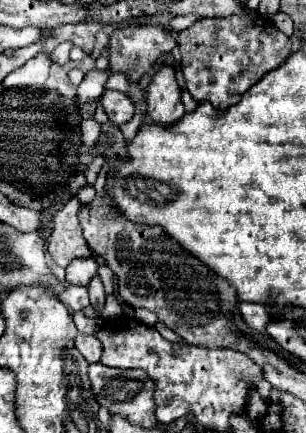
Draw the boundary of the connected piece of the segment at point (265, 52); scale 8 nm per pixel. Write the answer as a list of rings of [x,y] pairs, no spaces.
[[[250,16],[202,18],[178,34],[182,74],[196,102],[210,102],[218,110],[238,104],[244,92],[264,74],[276,70],[290,56],[290,38],[272,22]]]

